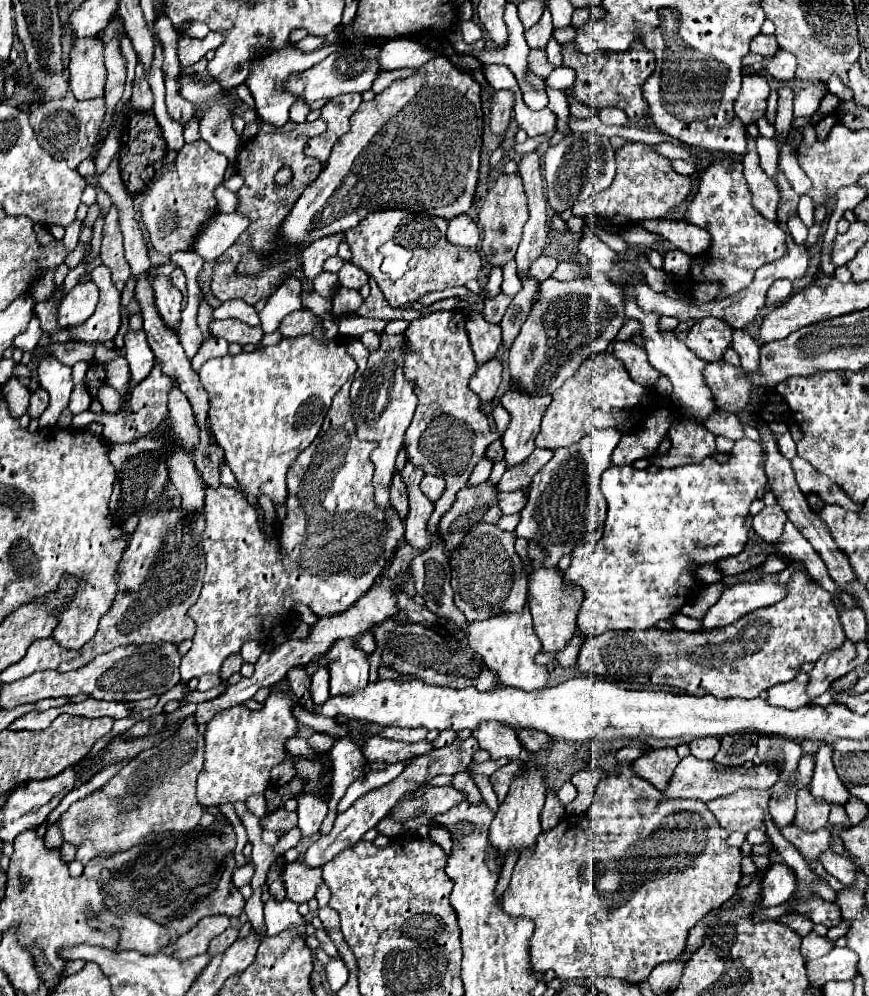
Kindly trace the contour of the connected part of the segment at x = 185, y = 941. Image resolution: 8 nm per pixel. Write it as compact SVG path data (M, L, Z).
M209 916L199 920L199 924L193 930L177 938L173 956L185 960L197 954L205 954L209 942L215 936L219 936L225 928L229 928L229 924L231 924L231 916Z

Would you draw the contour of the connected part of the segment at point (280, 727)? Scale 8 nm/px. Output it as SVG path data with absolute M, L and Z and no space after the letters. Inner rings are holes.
M271 692L261 710L247 710L245 706L233 706L213 716L205 732L205 766L197 778L197 800L201 806L245 802L249 796L263 794L271 786L271 768L285 760L287 756L285 742L297 736L297 730L299 730L299 722L293 716L293 708L297 704L299 700L293 696L293 692L287 692L287 694Z

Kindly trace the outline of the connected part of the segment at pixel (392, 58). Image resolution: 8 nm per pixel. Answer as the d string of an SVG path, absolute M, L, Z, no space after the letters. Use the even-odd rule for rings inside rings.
M391 40L383 46L379 54L381 70L395 70L395 68L419 68L439 52L425 50L413 40Z

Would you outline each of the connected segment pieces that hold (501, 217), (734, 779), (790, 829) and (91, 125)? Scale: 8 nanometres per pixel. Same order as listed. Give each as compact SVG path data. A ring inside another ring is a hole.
M501 174L493 188L487 192L483 208L479 212L479 222L483 228L483 240L481 240L481 252L493 266L505 266L513 256L521 240L523 226L529 218L527 200L523 192L523 182L519 174Z
M687 756L679 762L671 782L669 782L669 788L663 790L661 794L669 800L675 800L675 798L693 798L693 800L701 800L701 802L709 802L709 800L715 800L715 798L721 798L721 796L729 796L741 788L757 788L757 790L767 790L771 788L775 782L779 780L779 768L771 768L767 764L759 764L759 766L753 766L753 768L743 768L743 766L737 766L737 768L721 768L719 764L715 764L713 760L697 760L695 756Z
M789 824L783 828L783 836L797 846L797 850L805 860L819 860L819 856L829 848L839 856L849 856L849 852L841 844L841 838L835 836L829 828L819 828L817 832L805 832L803 828Z
M67 94L61 100L53 100L49 104L33 108L29 114L29 122L35 130L39 144L55 160L65 160L69 164L69 168L75 170L85 158L89 158L93 154L93 146L97 142L97 134L99 134L99 128L103 124L105 114L107 114L105 96L81 102L73 94Z

